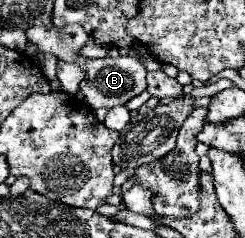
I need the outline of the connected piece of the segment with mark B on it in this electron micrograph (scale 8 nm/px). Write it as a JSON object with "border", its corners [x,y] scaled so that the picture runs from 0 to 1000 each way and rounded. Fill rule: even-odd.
{"border":[[[416,239],[416,248],[359,248],[343,273],[351,324],[327,349],[335,391],[351,399],[351,441],[367,458],[457,458],[482,441],[514,441],[539,408],[596,382],[596,282],[571,239]]]}

